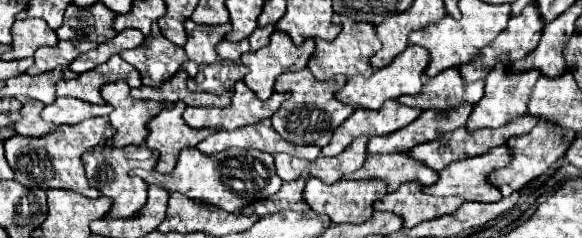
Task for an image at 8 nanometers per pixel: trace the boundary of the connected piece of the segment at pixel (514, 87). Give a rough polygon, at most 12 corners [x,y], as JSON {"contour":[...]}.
{"contour":[[536,70],[487,75],[468,130],[498,128],[527,112]]}

